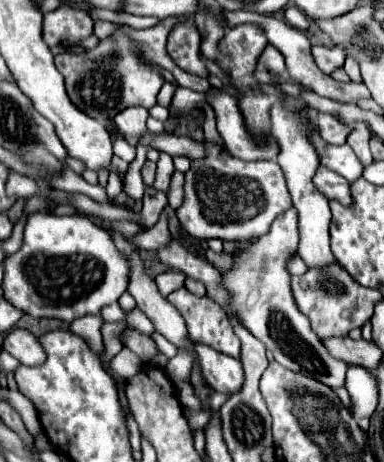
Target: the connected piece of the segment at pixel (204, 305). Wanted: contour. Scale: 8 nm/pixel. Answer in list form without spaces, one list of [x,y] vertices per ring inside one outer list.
[[[179,288],[171,292],[167,300],[183,314],[185,324],[189,328],[191,342],[207,344],[221,354],[239,358],[241,342],[233,334],[233,326],[227,314],[215,300],[207,296],[199,298],[191,294],[187,288]]]

